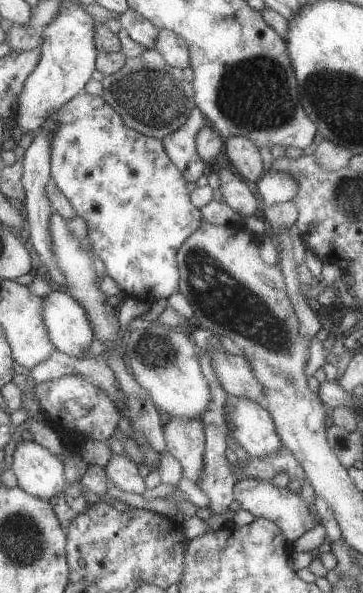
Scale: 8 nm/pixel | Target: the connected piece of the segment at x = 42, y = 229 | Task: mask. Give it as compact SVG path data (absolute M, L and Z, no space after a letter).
M47 121L42 129L35 133L32 144L26 149L24 162L24 177L23 184L26 190L26 204L24 206L25 217L27 221L27 229L30 233L30 238L34 248L36 249L40 260L45 264L47 272L50 274L51 279L57 284L65 286L68 283L68 278L58 265L57 257L54 253L52 232L51 232L51 219L54 215L54 209L51 206L51 201L45 193L47 183L53 182L52 180L52 146L50 141L50 134L58 129L58 124L53 121Z

